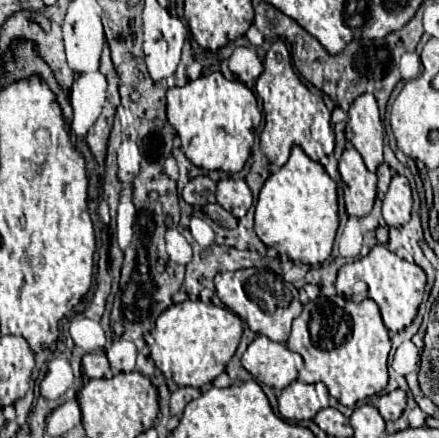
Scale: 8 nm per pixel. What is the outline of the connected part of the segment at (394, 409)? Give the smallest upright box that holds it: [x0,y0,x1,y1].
[376,389,406,421]

